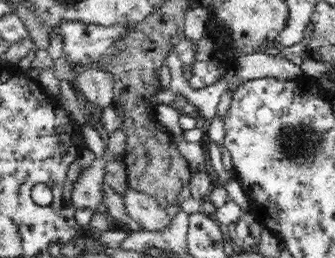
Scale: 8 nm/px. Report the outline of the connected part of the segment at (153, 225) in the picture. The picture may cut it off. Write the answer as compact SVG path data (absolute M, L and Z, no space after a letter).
M129 188L122 191L120 196L128 217L144 230L156 231L162 227L168 227L171 217L151 195Z

